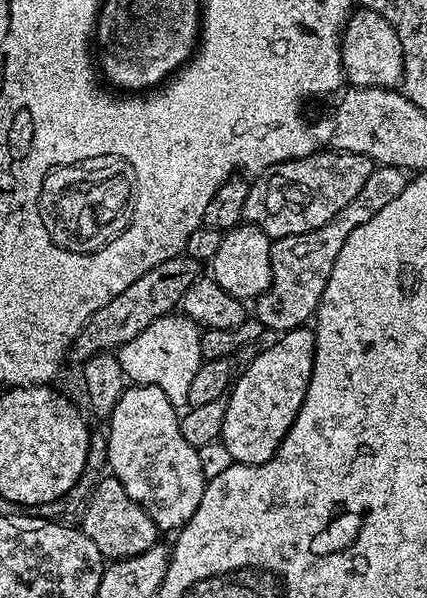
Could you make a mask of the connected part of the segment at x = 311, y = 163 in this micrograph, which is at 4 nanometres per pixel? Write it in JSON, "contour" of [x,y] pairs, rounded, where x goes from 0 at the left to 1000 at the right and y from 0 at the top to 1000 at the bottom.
{"contour":[[[745,251],[728,261],[674,268],[618,283],[609,289],[611,296],[602,303],[595,299],[583,309],[571,366],[607,380],[637,401],[719,390],[775,371],[775,365],[785,365],[785,358],[794,358],[794,351],[803,351],[803,344],[813,344],[813,338],[822,338],[822,331],[831,331],[841,318],[850,318],[850,304],[869,298],[878,271],[867,261],[838,254],[768,253]]]}

